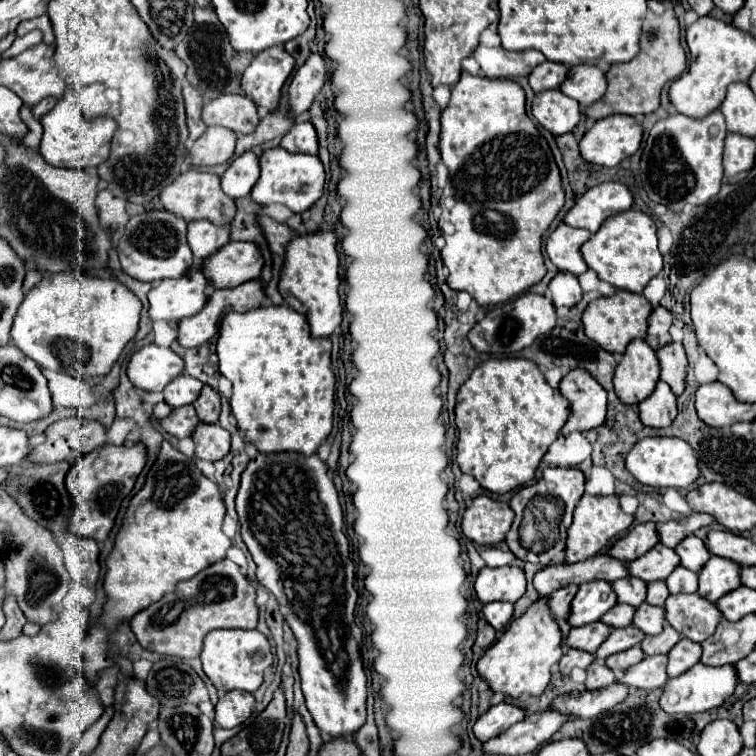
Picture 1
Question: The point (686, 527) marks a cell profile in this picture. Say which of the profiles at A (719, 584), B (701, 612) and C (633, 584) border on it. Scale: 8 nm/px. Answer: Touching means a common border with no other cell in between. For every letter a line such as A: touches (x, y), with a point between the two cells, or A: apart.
A: apart
B: apart
C: apart

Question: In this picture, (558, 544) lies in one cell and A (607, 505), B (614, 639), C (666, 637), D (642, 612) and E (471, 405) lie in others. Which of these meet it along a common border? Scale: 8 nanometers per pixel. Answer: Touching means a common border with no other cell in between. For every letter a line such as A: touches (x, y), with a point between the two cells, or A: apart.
A: touches (571, 522)
B: apart
C: apart
D: apart
E: touches (525, 484)

